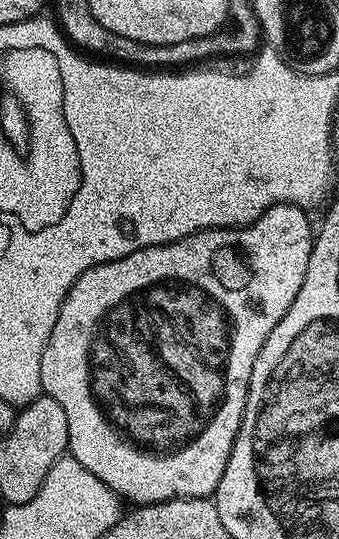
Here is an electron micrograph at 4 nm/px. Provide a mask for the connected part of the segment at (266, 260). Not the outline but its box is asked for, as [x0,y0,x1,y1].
[42,202,314,506]

